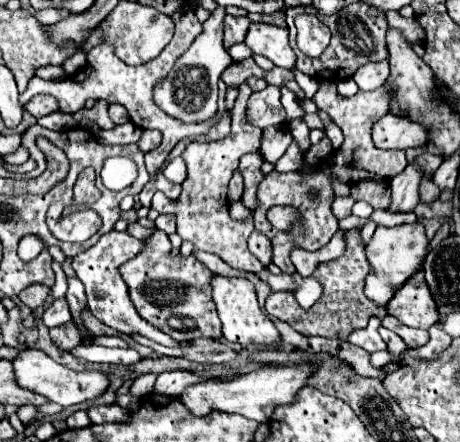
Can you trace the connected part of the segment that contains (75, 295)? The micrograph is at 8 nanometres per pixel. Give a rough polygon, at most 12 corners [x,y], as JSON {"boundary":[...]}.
{"boundary":[[69,278],[67,296],[73,322],[83,334],[81,344],[89,346],[87,326],[81,312],[87,308],[85,288],[79,278]]}

